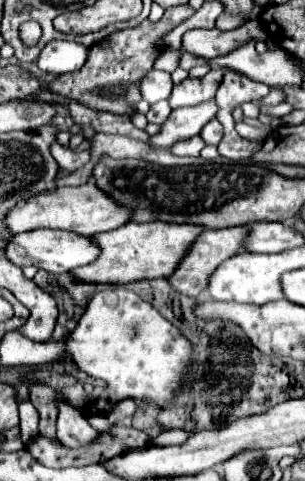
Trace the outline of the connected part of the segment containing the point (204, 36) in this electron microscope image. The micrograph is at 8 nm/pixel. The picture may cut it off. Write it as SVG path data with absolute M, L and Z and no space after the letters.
M258 20L242 24L240 28L230 32L222 32L218 28L188 30L182 36L182 50L198 58L210 60L210 58L216 58L218 54L226 54L226 50L232 50L234 46L238 46L238 42L246 42L246 38L266 40L266 32L262 30Z

